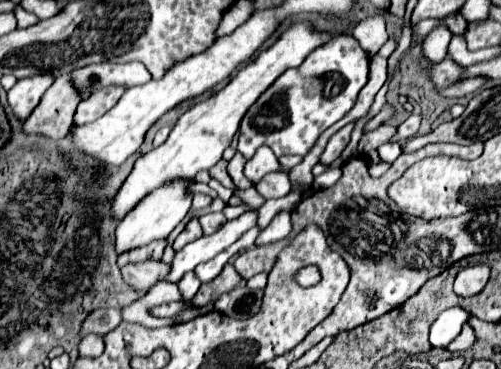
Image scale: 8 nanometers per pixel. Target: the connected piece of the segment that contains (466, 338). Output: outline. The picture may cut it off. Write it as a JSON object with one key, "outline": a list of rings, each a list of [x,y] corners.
{"outline":[[[466,323],[464,329],[462,329],[462,333],[456,337],[456,341],[452,341],[452,343],[448,345],[448,351],[466,351],[466,349],[470,349],[470,347],[474,345],[474,341],[476,341],[474,329]]]}

